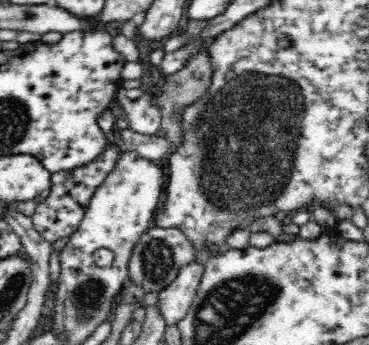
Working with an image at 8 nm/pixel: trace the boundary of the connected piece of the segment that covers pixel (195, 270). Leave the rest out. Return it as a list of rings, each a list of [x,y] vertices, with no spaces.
[[[194,263],[180,270],[178,278],[158,293],[158,303],[155,305],[166,326],[178,325],[190,311],[203,273],[203,266]]]

